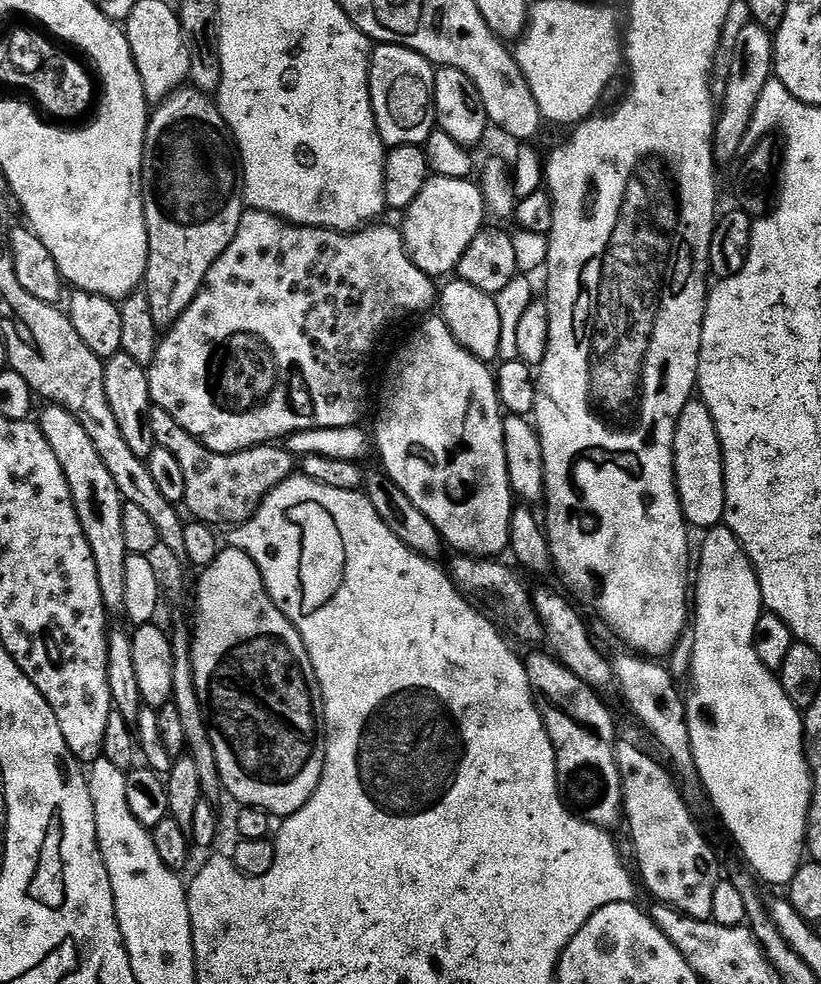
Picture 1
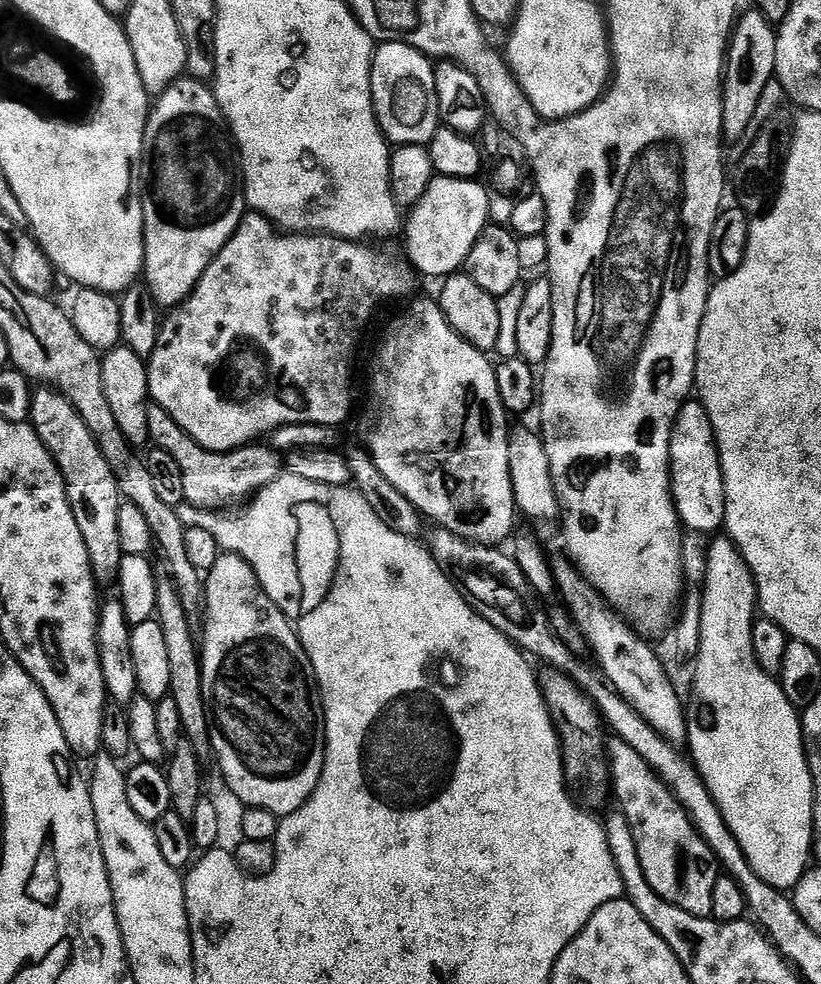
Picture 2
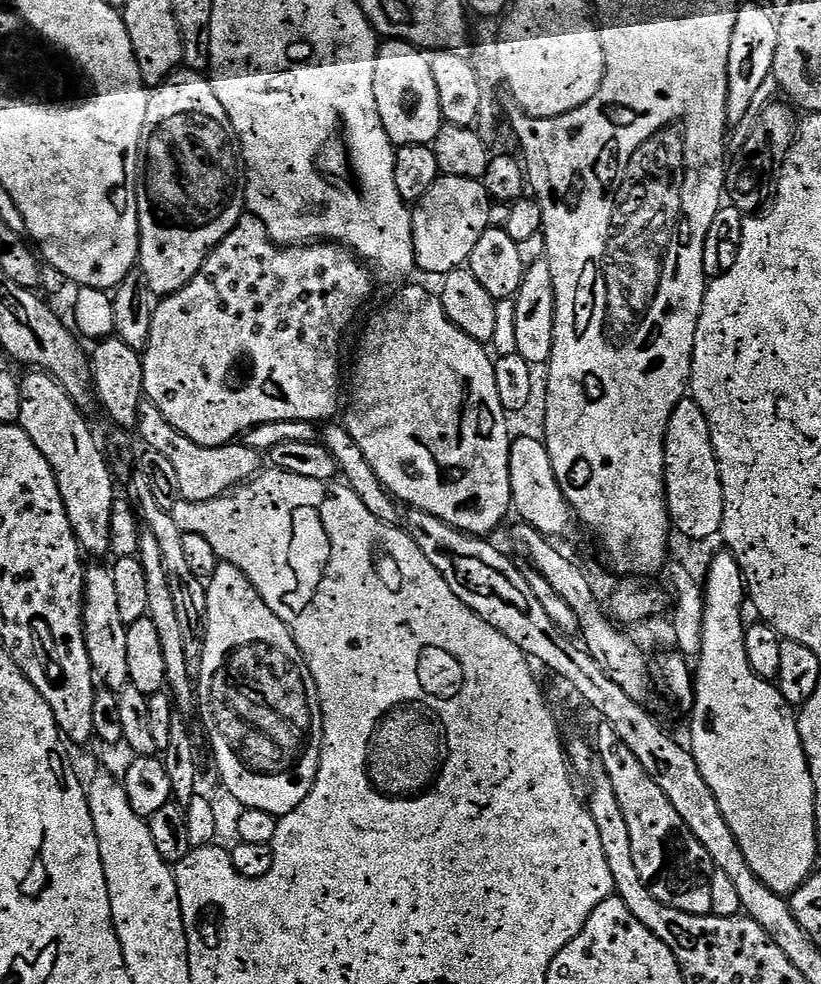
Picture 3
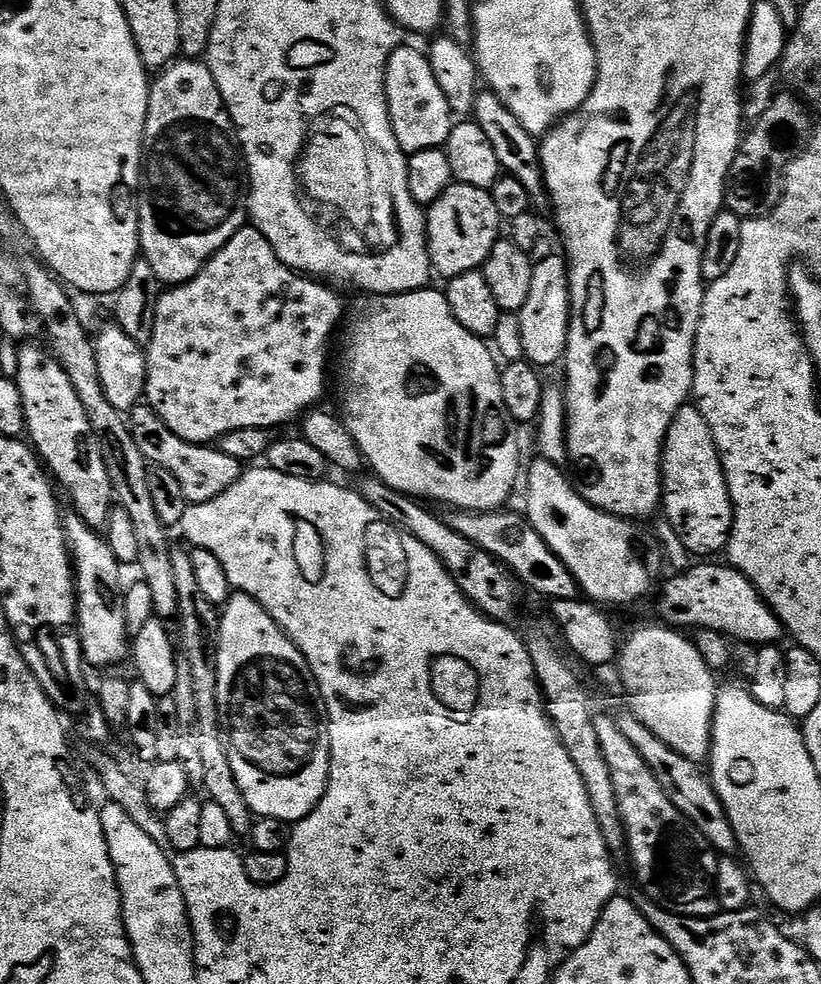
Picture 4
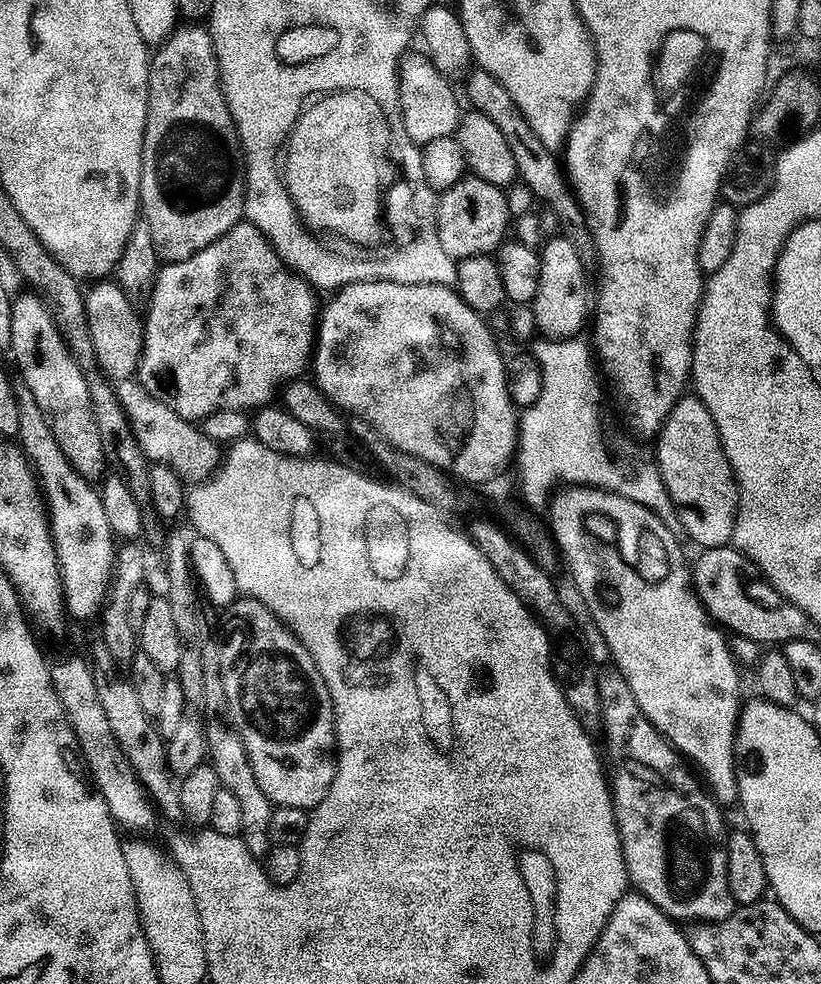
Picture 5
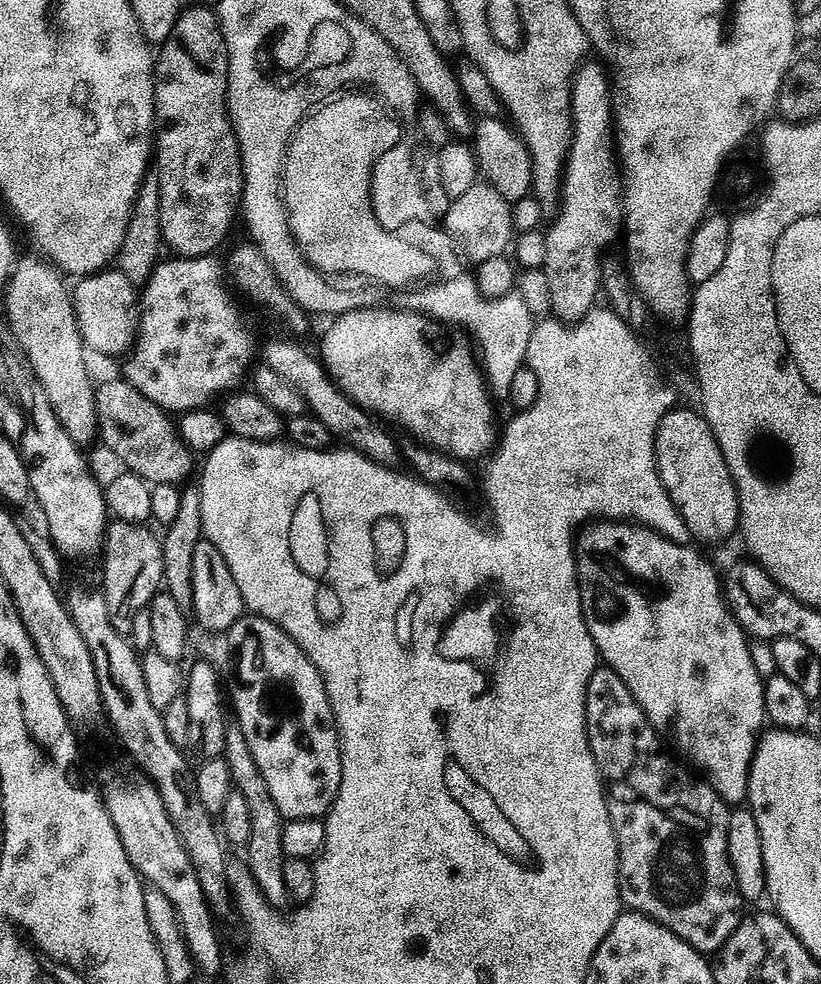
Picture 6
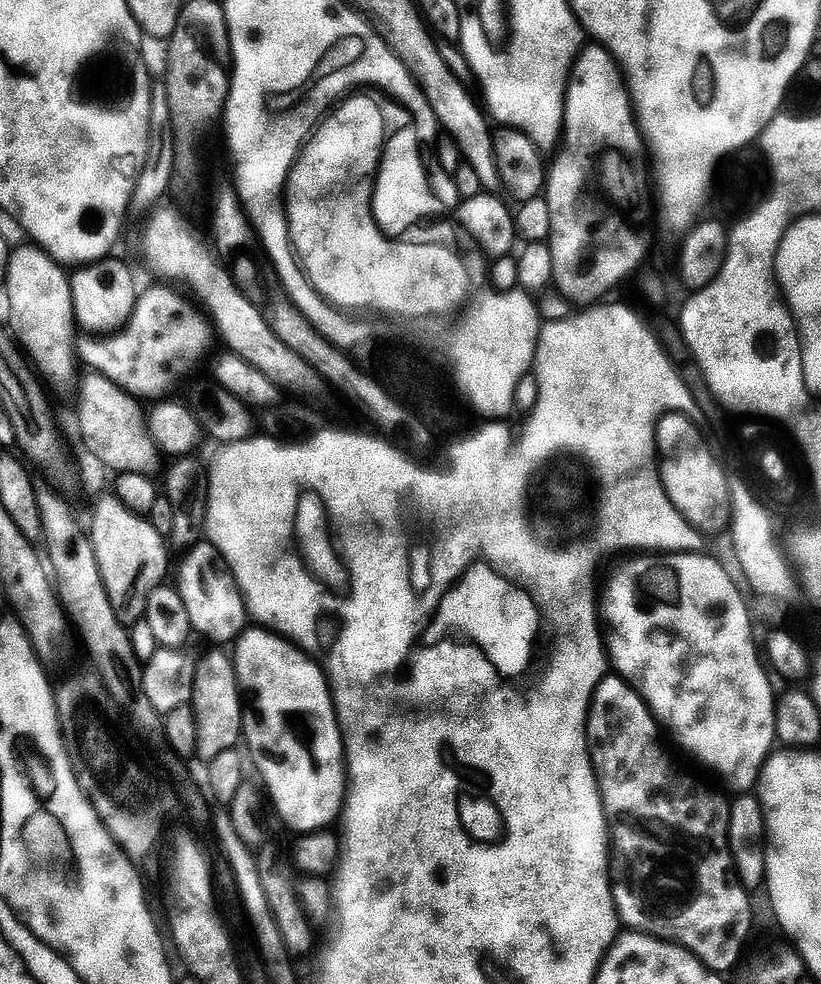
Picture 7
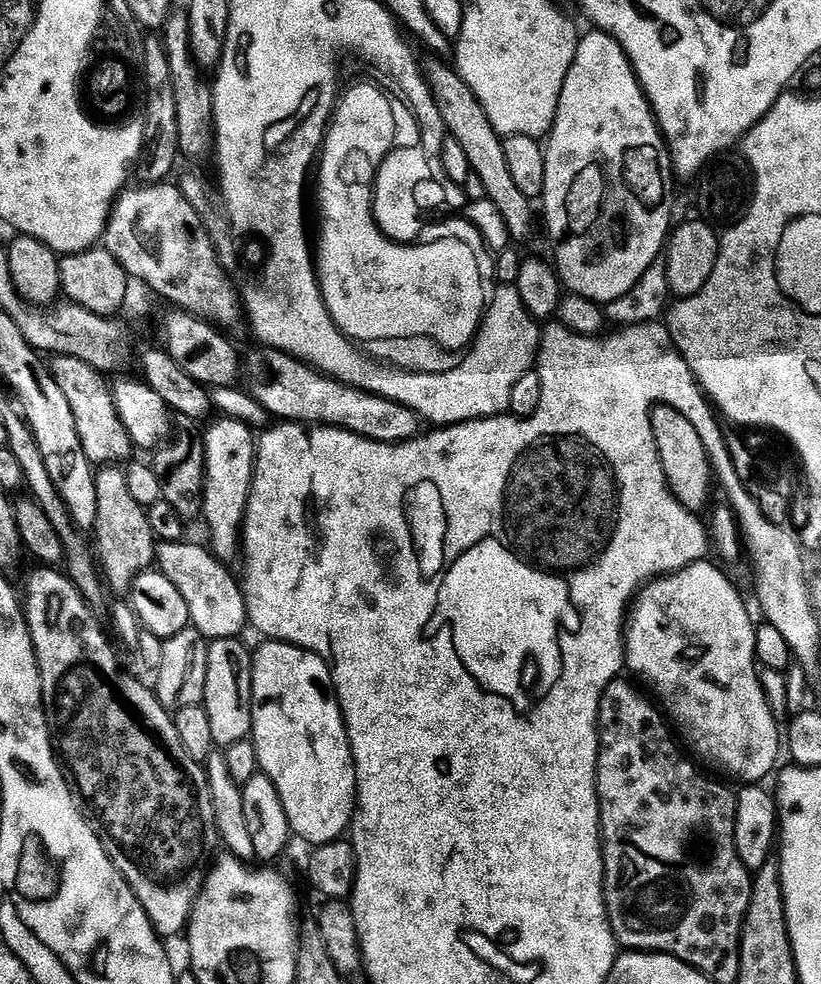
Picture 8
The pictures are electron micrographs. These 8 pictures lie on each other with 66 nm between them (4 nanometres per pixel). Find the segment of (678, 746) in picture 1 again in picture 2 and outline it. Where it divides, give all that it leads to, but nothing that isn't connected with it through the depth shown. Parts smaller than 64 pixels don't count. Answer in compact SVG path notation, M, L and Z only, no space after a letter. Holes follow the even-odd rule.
M555 559L552 575L555 578L557 593L568 606L567 611L573 623L579 628L587 647L592 648L600 659L600 670L607 683L667 743L675 746L687 745L688 719L685 703L682 702L663 664L650 648L651 643L632 629L613 609L608 608L604 597L581 576L570 560Z

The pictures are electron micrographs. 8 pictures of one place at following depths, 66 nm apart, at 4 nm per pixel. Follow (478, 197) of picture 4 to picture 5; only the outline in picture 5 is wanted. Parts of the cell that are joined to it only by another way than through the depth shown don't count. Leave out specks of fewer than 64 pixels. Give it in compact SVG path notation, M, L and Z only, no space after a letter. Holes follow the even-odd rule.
M465 178L443 193L439 228L446 254L457 262L475 256L492 256L508 236L508 200L504 196L507 196L505 189L475 178Z

